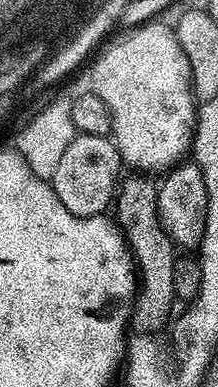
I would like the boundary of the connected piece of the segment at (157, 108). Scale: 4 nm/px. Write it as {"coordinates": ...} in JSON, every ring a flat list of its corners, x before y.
{"coordinates":[[164,20,146,22,127,31,121,42,116,42,92,66,91,89,110,108,112,117,112,133,120,161,129,171,143,172,148,176,156,176,167,172,179,162,185,161,192,148,192,136,196,128,196,112,198,103,192,97,192,77,190,64,186,60,186,52,182,44,178,44,178,36,171,25]]}

